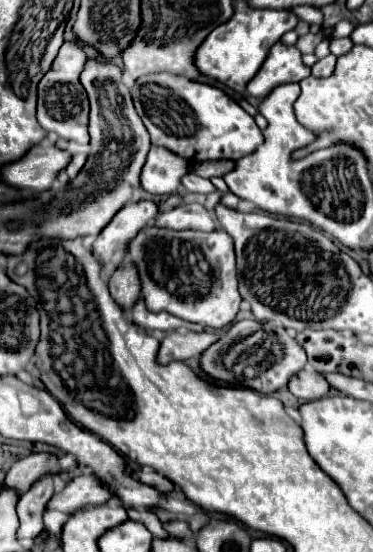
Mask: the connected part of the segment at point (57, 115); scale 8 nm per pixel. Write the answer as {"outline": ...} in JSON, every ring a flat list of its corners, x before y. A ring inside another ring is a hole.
{"outline":[[64,42,60,52,56,54,56,60,52,62,52,68,44,74,44,78,38,84,38,122,46,132,56,132,60,138,88,144,88,98,86,90,82,88,78,76,82,72,82,66,86,62,86,54,82,44,78,42]]}

